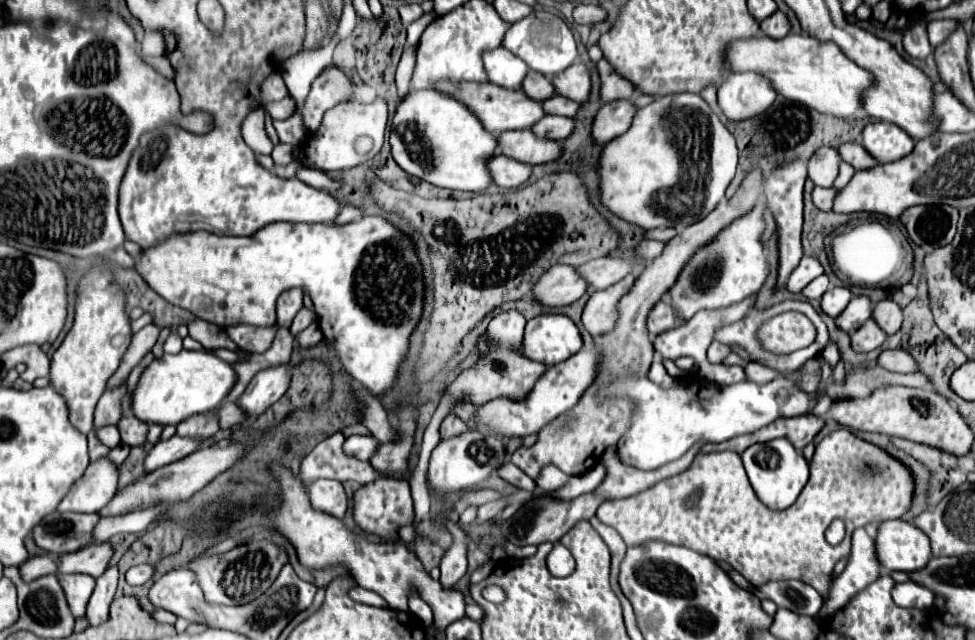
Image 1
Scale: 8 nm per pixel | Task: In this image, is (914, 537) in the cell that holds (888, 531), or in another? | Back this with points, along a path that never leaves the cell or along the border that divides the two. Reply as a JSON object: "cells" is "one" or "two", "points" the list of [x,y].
{"cells":"one","points":[[901,534]]}

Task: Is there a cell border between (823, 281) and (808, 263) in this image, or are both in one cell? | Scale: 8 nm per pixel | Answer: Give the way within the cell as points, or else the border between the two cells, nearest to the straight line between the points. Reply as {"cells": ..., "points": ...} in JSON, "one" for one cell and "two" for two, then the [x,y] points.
{"cells":"two","points":[[801,295],[803,288],[805,288],[805,286],[808,286],[813,280],[817,279],[817,276],[822,276],[824,273]]}

